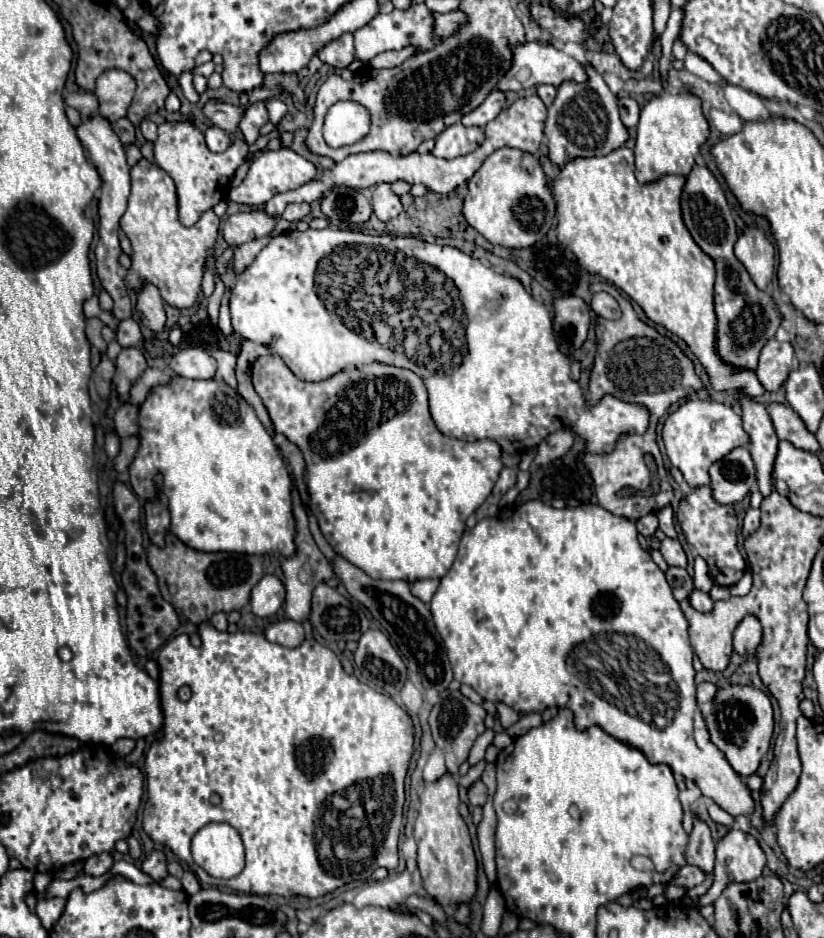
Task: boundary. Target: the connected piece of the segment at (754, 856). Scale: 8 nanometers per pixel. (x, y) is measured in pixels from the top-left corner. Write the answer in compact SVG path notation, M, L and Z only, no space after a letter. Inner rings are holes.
M730 830L716 846L716 866L714 866L714 884L712 888L692 900L686 898L690 906L706 906L712 904L722 890L728 886L728 882L750 882L762 876L762 870L766 866L766 856L750 834L742 830Z

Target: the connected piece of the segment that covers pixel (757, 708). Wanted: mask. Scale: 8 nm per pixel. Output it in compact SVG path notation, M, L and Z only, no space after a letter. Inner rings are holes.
M728 684L716 692L714 710L704 720L710 732L710 740L726 756L736 774L752 776L758 770L766 752L770 750L770 740L774 732L774 714L768 696L754 686Z

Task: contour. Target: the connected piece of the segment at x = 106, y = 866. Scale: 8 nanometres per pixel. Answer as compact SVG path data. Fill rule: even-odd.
M100 852L96 856L90 856L84 864L84 874L90 876L102 876L114 866L114 856L110 852Z

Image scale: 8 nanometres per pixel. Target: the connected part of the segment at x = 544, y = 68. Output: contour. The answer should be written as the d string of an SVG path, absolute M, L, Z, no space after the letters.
M528 42L524 46L516 46L514 50L514 64L512 70L508 70L508 74L504 76L504 82L500 82L498 90L522 90L522 88L530 88L530 86L540 86L540 84L552 84L552 86L560 86L562 82L588 82L588 72L586 66L580 64L576 58L556 50L550 44L542 44L542 42Z

